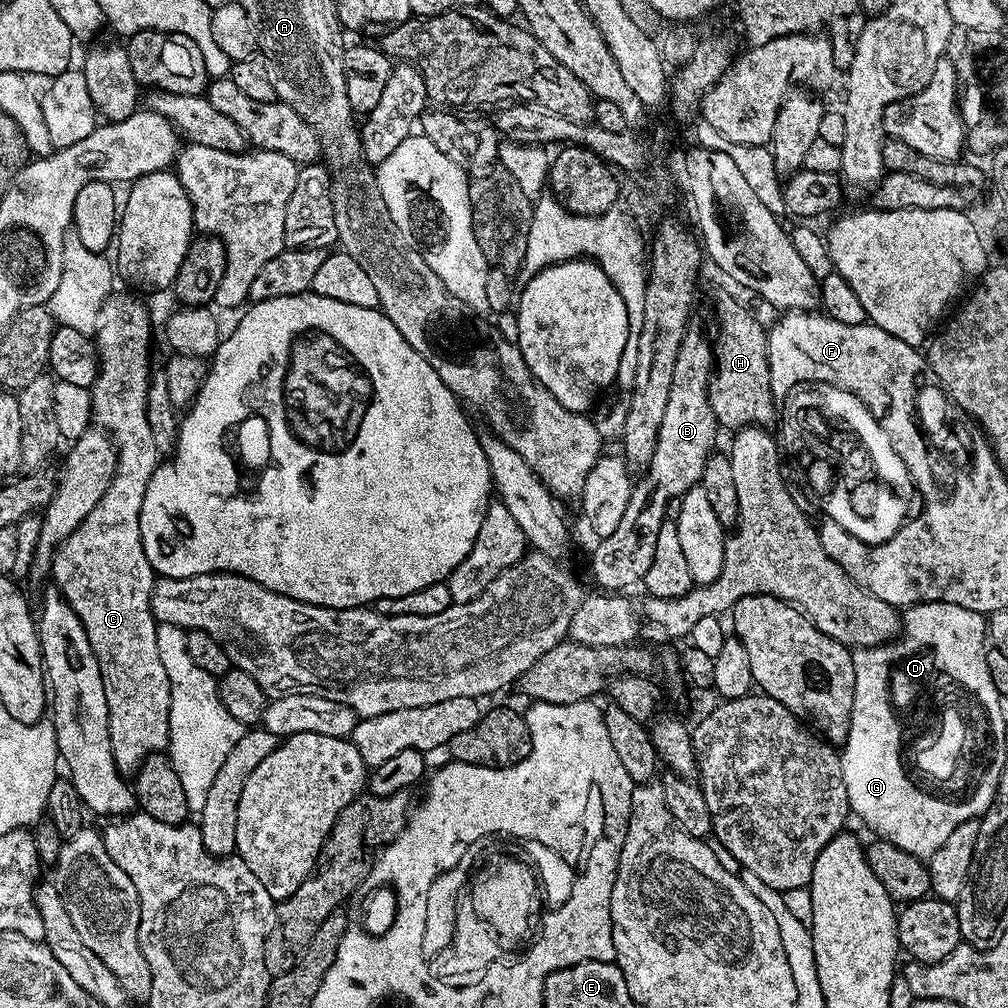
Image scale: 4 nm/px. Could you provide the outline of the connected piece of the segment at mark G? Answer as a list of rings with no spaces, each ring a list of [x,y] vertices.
[[[879,657],[878,660],[878,674],[875,676],[864,676],[864,668],[857,666],[854,670],[854,710],[852,711],[852,717],[850,718],[850,730],[848,731],[848,738],[846,741],[846,749],[848,748],[848,756],[846,755],[842,759],[842,774],[844,775],[844,781],[846,782],[846,790],[848,791],[848,807],[856,816],[869,828],[870,831],[876,832],[875,834],[881,840],[889,840],[894,842],[894,846],[898,846],[902,850],[906,850],[906,854],[914,854],[921,858],[927,858],[933,856],[935,852],[942,846],[942,842],[946,842],[946,838],[936,838],[936,836],[944,836],[944,834],[954,834],[952,826],[954,824],[916,824],[916,810],[920,806],[920,800],[924,798],[918,798],[916,790],[914,788],[908,788],[908,780],[904,780],[904,776],[900,776],[900,764],[896,764],[896,738],[886,738],[886,740],[876,740],[876,708],[881,713],[888,714],[888,697],[885,696],[885,683],[883,678],[887,676],[888,659]]]

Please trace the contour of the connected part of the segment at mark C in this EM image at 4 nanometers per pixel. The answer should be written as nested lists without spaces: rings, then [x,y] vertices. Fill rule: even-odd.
[[[109,296],[100,311],[94,339],[100,369],[90,389],[92,420],[108,433],[116,445],[116,472],[98,506],[86,514],[84,521],[52,553],[50,576],[53,581],[56,579],[60,587],[57,588],[59,595],[72,607],[74,614],[78,614],[80,625],[86,630],[86,638],[90,639],[94,658],[98,659],[108,707],[110,750],[114,754],[116,769],[121,774],[135,774],[148,756],[155,756],[167,749],[170,730],[170,678],[166,678],[166,666],[162,666],[162,658],[158,658],[158,616],[152,613],[152,587],[155,584],[157,587],[158,576],[152,571],[140,537],[142,502],[146,498],[150,478],[160,462],[160,453],[146,418],[148,382],[154,375],[152,316],[147,306],[132,296]]]

